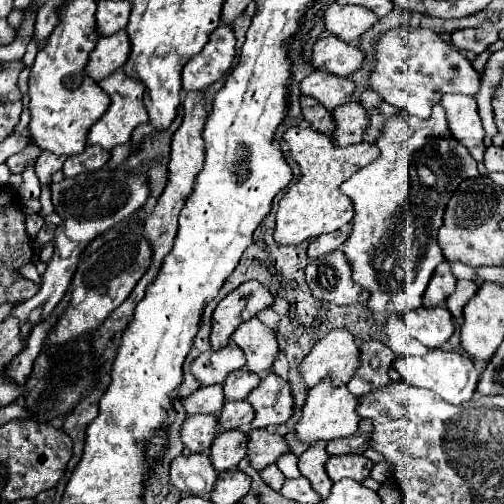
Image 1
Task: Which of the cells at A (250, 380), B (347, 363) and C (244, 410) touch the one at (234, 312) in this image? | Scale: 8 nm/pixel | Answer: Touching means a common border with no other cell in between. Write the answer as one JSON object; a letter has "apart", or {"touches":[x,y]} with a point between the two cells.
{"A":"apart","B":"apart","C":"apart"}

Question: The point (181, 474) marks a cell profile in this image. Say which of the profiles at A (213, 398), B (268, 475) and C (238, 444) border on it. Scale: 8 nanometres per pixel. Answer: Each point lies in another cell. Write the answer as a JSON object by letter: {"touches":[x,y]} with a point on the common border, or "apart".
{"A":"apart","B":"apart","C":{"touches":[211,464]}}

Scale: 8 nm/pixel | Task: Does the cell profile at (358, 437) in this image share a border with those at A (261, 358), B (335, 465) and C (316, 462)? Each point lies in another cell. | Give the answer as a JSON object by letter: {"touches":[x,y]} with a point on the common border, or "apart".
{"A":"apart","B":{"touches":[346,454]},"C":{"touches":[326,449]}}

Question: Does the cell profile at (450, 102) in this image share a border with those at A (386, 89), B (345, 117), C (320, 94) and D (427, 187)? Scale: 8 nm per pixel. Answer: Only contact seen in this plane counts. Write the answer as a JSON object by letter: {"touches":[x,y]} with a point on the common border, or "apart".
{"A":{"touches":[456,93]},"B":"apart","C":"apart","D":{"touches":[453,136]}}

